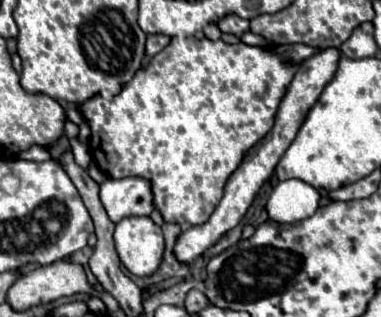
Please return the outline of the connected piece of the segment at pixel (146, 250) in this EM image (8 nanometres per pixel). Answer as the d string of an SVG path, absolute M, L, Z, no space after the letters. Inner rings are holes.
M131 217L115 225L115 249L121 263L135 277L153 275L165 251L165 239L161 227L149 217Z

